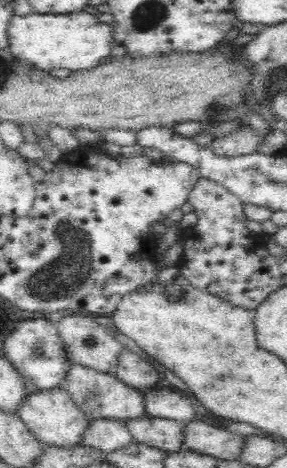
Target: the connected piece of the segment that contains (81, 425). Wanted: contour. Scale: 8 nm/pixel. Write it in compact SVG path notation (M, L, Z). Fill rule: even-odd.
M65 387L29 393L19 405L17 413L41 444L54 448L75 448L81 445L90 423L85 413L77 408Z

